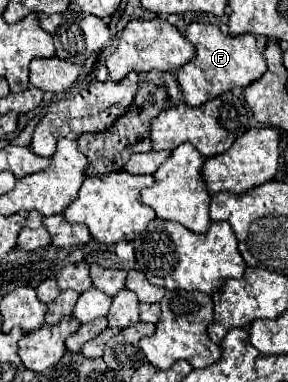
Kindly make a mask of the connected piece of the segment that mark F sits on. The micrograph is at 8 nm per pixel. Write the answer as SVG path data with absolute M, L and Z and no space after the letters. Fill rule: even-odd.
M190 23L184 35L196 47L196 55L178 69L176 81L184 95L184 103L190 107L204 105L206 101L234 87L246 87L266 73L264 57L256 47L256 37L250 33L240 37L230 37L230 35L224 35L218 25Z

